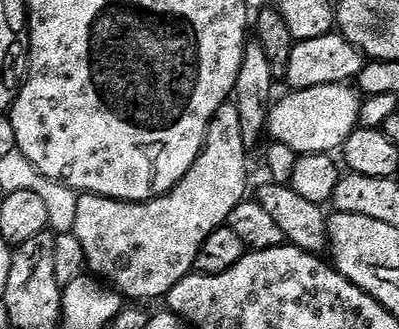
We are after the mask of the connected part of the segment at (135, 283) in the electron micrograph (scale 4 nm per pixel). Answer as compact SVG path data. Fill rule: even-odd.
M227 103L219 107L211 119L206 144L188 175L184 175L184 179L180 179L180 183L176 183L176 187L164 196L151 201L117 201L95 193L81 194L76 203L74 234L84 246L87 270L113 286L123 298L135 297L138 303L165 298L170 289L194 269L196 255L200 255L204 239L208 239L212 231L223 228L229 222L232 211L236 211L241 201L247 200L246 153L248 146L240 131L240 111L236 111L234 104Z

